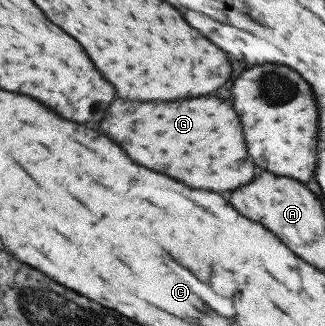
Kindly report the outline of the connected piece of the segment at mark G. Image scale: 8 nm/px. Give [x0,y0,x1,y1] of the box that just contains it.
[99,97,253,191]

